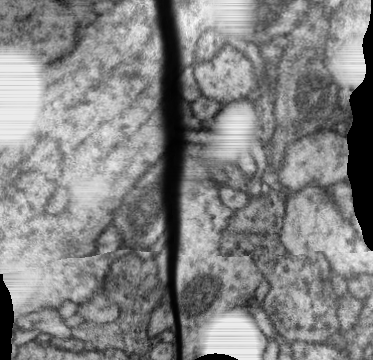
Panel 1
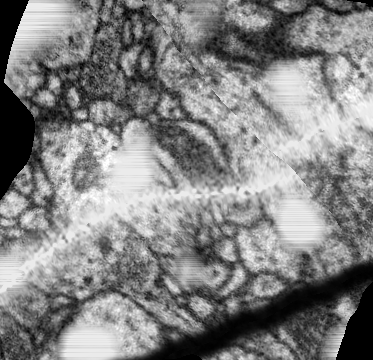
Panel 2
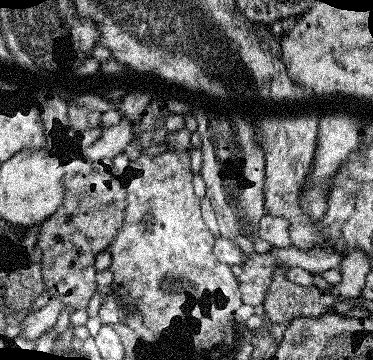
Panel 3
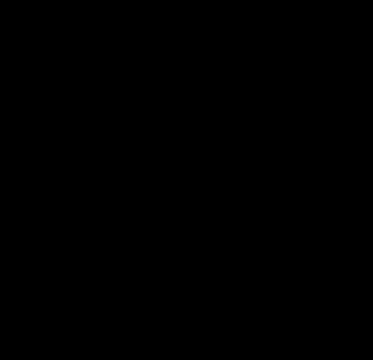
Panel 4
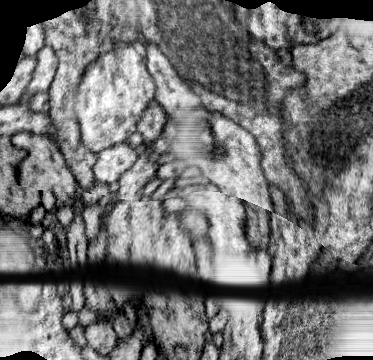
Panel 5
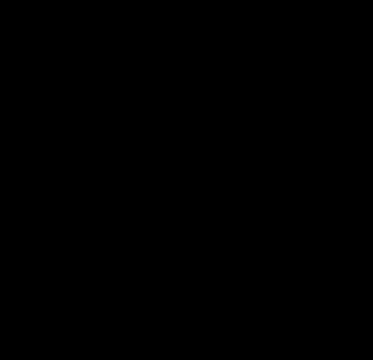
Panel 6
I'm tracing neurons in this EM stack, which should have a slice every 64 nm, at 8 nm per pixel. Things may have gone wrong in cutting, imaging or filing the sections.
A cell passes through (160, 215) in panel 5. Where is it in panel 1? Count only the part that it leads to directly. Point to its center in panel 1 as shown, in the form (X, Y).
(205, 273)

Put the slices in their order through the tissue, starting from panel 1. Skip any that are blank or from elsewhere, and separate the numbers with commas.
1, 2, 3, 5

